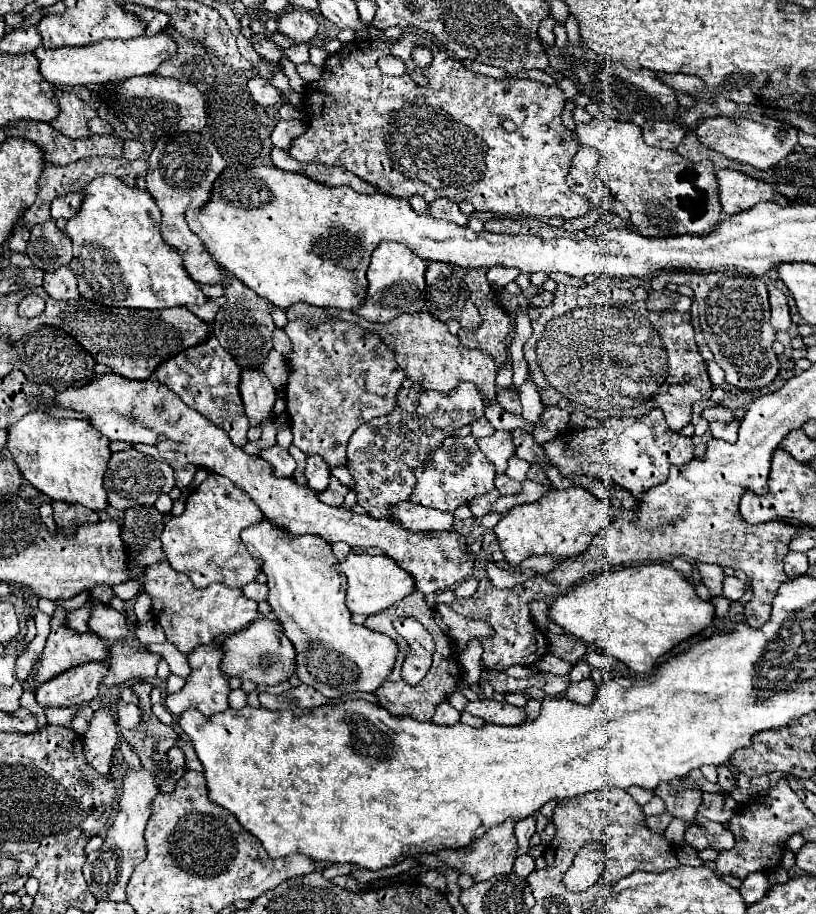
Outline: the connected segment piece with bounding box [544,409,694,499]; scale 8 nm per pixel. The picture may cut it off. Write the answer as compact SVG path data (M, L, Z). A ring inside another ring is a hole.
M658 409L638 419L612 417L602 421L598 429L562 433L552 441L544 443L544 451L550 463L554 463L554 467L558 467L564 477L588 475L608 479L628 489L636 499L650 487L664 483L672 465L688 463L690 459L694 459L692 439L670 431L670 427L666 427L662 411Z

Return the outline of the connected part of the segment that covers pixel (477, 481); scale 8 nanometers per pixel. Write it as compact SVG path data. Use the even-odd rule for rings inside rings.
M472 435L466 437L448 437L424 463L424 467L414 469L416 487L410 495L410 501L424 507L434 507L440 511L454 511L460 505L468 505L472 499L494 489L494 465L478 449Z

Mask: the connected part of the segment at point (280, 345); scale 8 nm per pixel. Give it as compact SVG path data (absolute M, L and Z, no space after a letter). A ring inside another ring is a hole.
M274 329L274 349L276 349L278 353L284 353L284 355L286 355L286 353L290 355L290 349L292 349L288 335L286 335L284 331L280 331L280 329Z

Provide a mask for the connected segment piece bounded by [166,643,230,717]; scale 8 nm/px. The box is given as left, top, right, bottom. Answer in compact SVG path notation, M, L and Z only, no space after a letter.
M210 643L210 645L202 645L196 647L190 655L190 667L192 667L192 675L186 679L184 689L180 689L178 693L172 693L166 697L166 707L172 715L180 715L182 711L194 707L204 715L216 715L228 709L228 679L220 673L220 659L222 659L222 649L218 643Z

